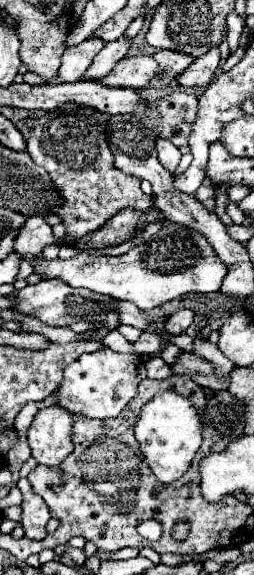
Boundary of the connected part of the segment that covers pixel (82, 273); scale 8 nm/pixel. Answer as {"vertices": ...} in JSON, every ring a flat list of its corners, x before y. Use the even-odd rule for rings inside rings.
{"vertices":[[165,223,163,229,157,231,151,239,119,257,81,253,71,259,57,257,49,261,43,257,43,253,39,253,31,259,31,267,39,277,55,277,71,287,85,287,101,295,133,301,141,311,149,311,191,291,219,291,221,281,227,273,227,267,217,259,215,251,207,243,207,239,203,239,203,235,173,223]]}

